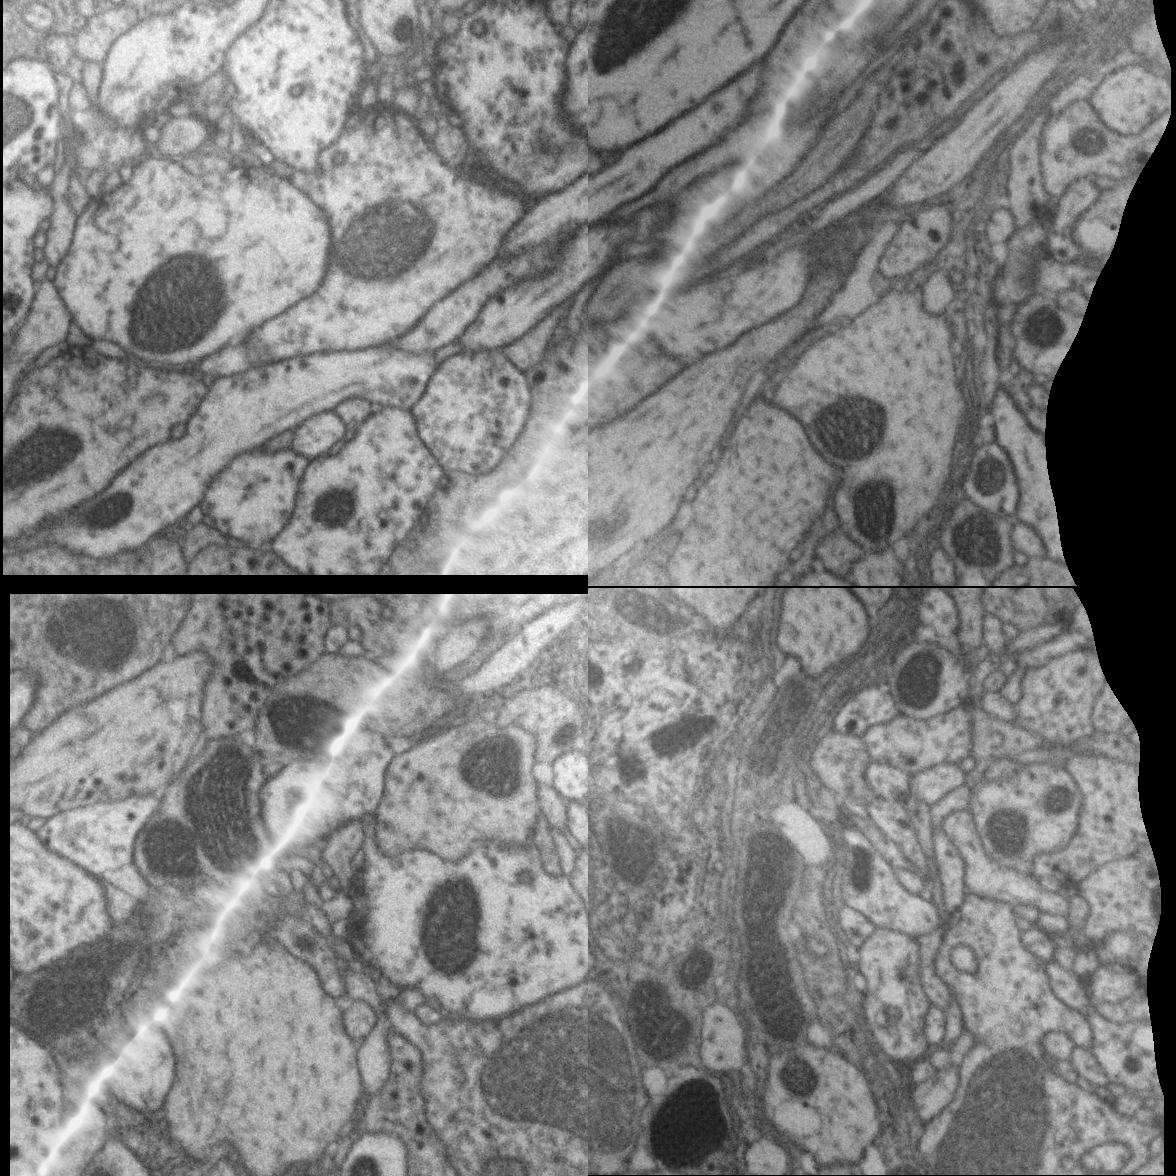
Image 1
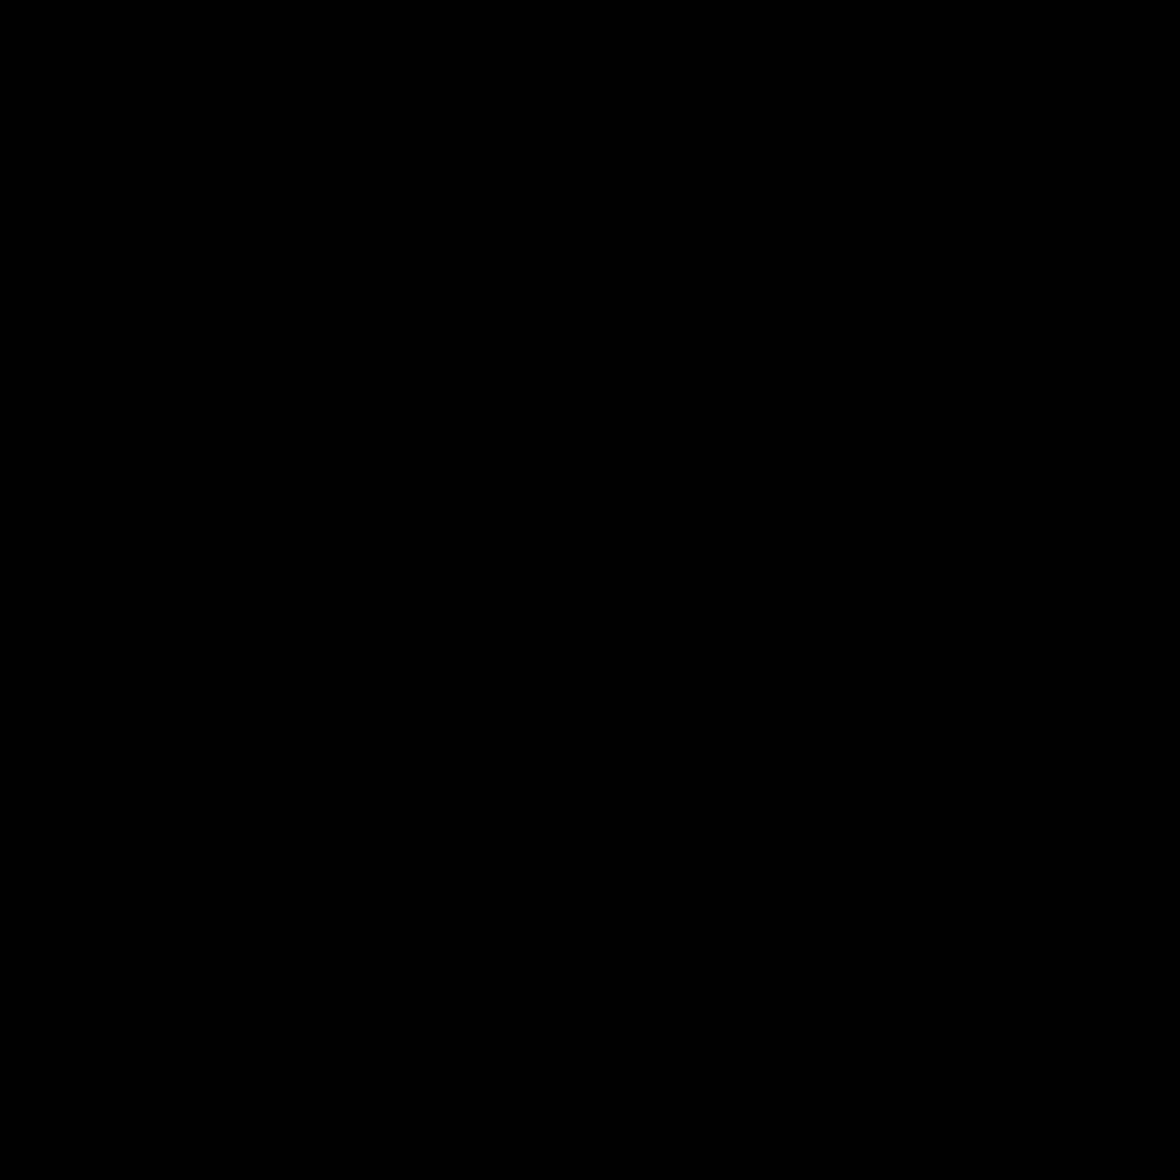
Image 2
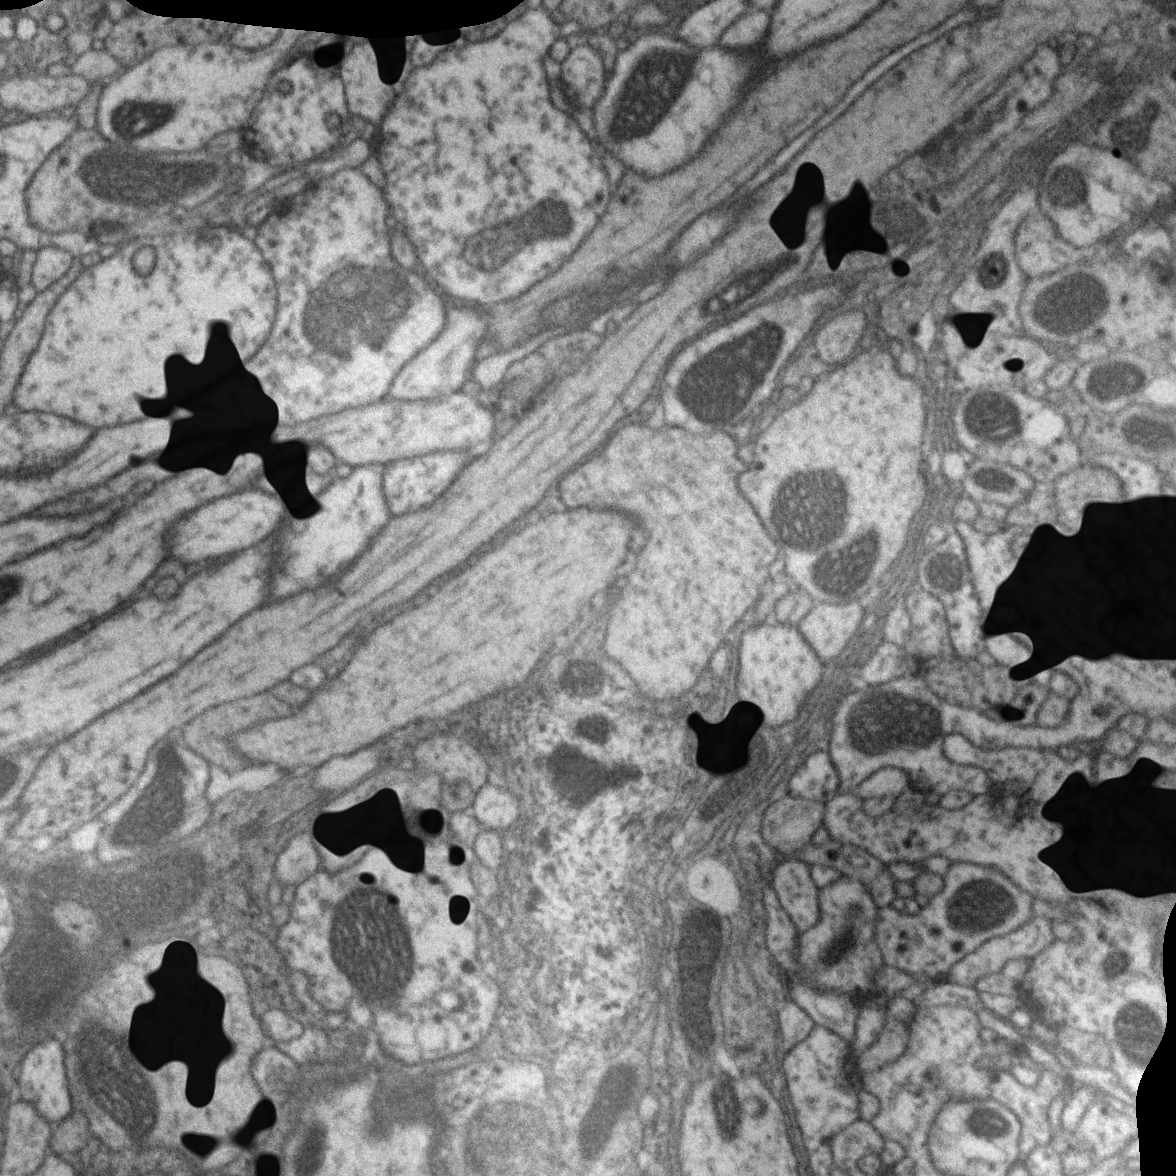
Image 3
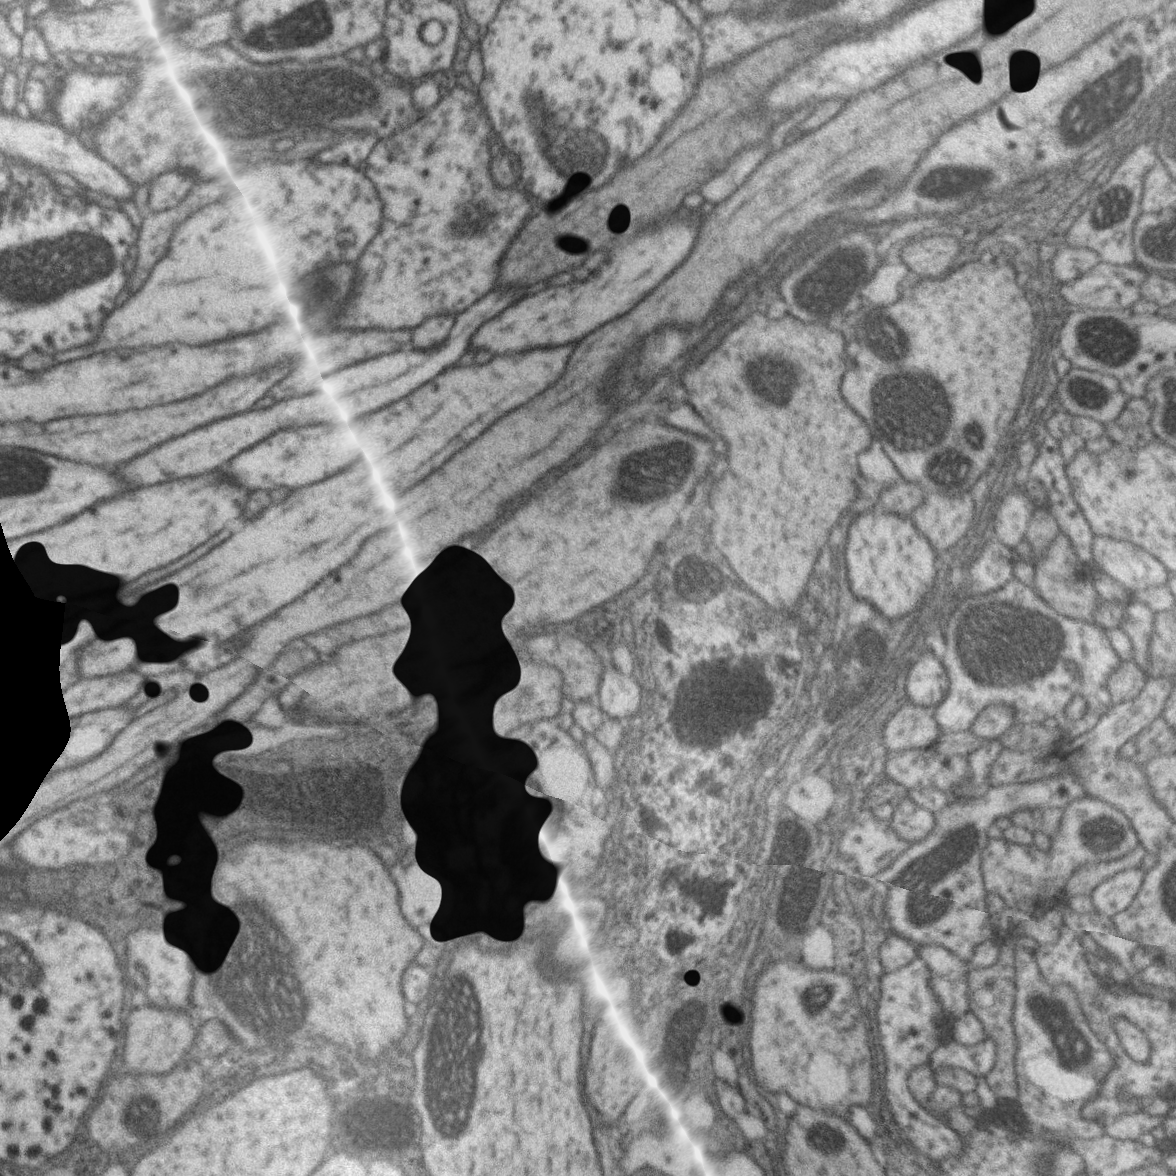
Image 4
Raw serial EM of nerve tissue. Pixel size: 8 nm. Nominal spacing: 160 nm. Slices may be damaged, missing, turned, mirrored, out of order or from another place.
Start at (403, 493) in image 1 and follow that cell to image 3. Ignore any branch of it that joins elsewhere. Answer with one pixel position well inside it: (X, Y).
(327, 536)

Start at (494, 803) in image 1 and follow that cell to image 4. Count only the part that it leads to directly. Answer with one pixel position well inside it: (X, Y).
(524, 691)

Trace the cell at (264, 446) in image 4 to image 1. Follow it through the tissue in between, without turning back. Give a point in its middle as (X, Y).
(317, 437)

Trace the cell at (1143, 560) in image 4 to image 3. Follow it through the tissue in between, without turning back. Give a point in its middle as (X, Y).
(1006, 651)

